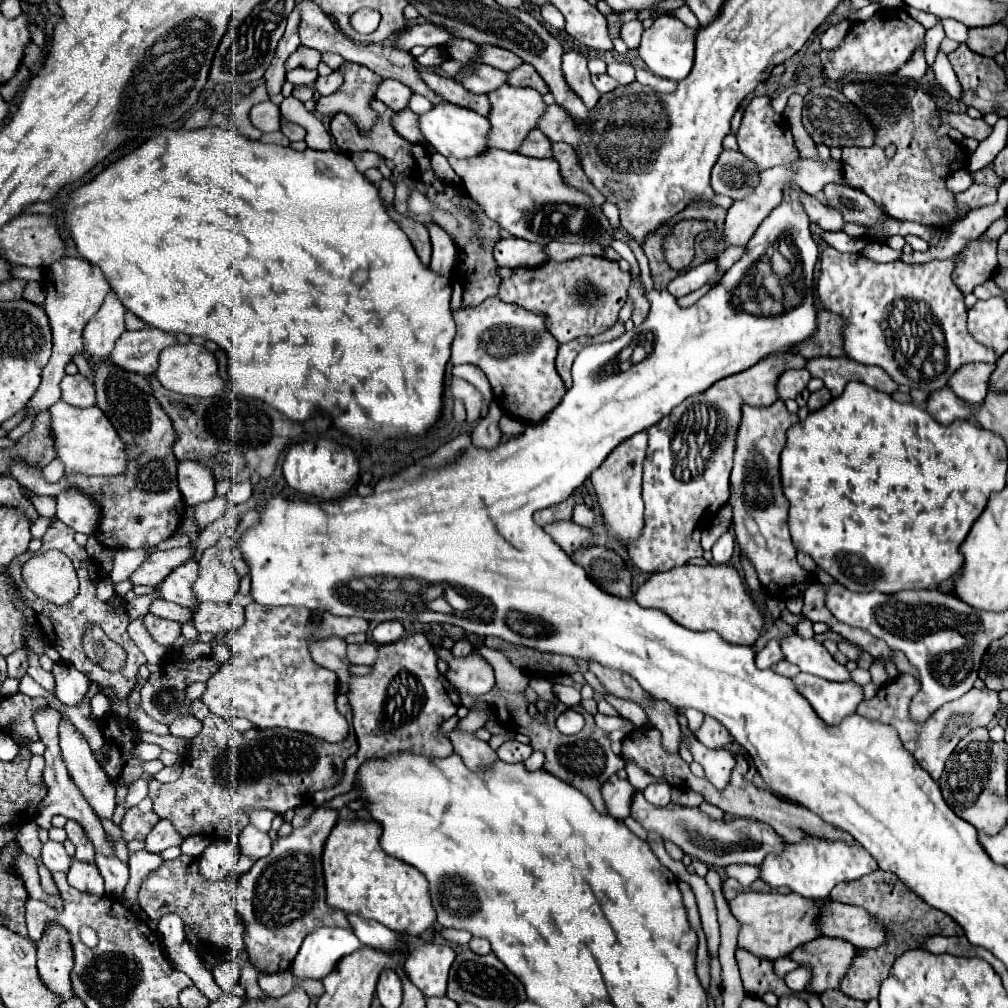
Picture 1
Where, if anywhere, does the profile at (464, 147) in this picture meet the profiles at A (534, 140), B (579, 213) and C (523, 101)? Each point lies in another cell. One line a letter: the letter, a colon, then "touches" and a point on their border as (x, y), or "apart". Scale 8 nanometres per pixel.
A: apart
B: touches (469, 158)
C: touches (489, 132)

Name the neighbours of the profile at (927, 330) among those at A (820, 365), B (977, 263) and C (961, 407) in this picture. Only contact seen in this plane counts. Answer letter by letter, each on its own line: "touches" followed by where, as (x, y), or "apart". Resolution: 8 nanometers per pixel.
A: touches (874, 365)
B: touches (953, 280)
C: touches (938, 390)

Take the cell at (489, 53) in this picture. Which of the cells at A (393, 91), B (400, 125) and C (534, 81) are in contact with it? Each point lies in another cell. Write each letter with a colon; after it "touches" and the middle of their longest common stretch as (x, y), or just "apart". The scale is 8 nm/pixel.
A: apart
B: apart
C: touches (517, 68)

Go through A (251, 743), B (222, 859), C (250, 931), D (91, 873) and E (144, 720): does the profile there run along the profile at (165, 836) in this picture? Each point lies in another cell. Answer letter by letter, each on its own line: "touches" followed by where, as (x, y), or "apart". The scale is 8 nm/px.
A: touches (173, 825)
B: apart
C: apart
D: apart
E: apart

